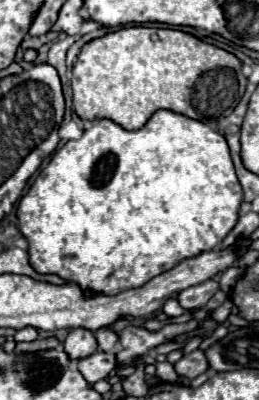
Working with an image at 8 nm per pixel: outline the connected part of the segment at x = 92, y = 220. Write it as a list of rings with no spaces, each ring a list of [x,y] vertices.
[[[162,109],[162,111],[156,111],[152,115],[152,119],[138,131],[128,131],[110,119],[100,119],[88,131],[84,131],[84,135],[80,139],[68,141],[64,147],[60,147],[52,155],[50,163],[40,171],[36,181],[30,185],[28,193],[20,199],[16,217],[18,217],[18,229],[28,241],[28,257],[30,257],[32,269],[40,275],[54,273],[68,283],[76,283],[84,291],[84,295],[90,297],[90,295],[100,295],[100,293],[102,295],[114,295],[114,293],[118,295],[122,291],[142,287],[146,281],[176,267],[184,259],[190,259],[190,257],[200,255],[202,251],[214,249],[234,229],[240,203],[242,203],[242,187],[236,179],[236,171],[234,171],[234,165],[230,159],[226,139],[202,121],[194,121],[194,119],[184,117],[180,113]]]

